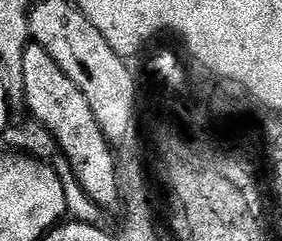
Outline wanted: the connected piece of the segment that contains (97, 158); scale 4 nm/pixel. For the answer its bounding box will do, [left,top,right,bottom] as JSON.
[22,42,121,209]

